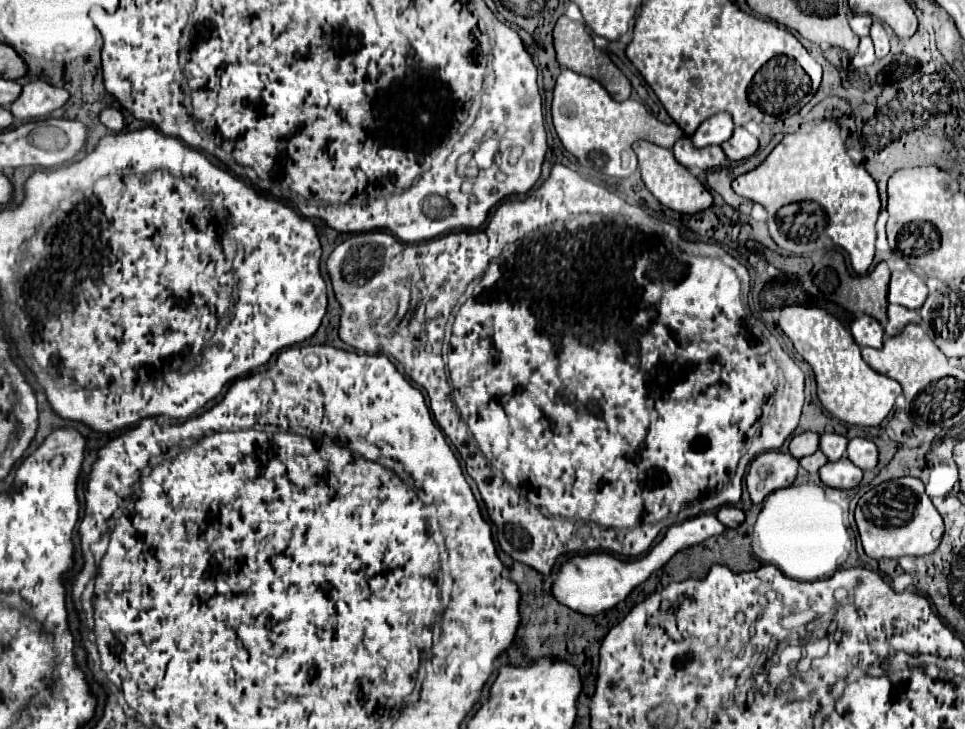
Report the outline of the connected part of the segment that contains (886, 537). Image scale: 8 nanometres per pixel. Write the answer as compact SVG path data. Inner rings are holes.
M896 478L896 480L888 480L878 484L876 488L868 490L856 506L856 526L860 532L860 540L864 546L864 552L874 558L902 558L902 556L924 556L930 554L938 548L942 536L944 536L944 520L938 514L938 510L934 508L930 496L926 496L924 492L924 484L918 478Z

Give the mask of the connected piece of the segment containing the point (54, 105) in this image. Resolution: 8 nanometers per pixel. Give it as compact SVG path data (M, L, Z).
M36 80L28 82L22 88L22 94L10 104L10 112L16 120L32 120L44 118L50 112L58 110L68 100L68 92L64 88L50 86L48 82Z

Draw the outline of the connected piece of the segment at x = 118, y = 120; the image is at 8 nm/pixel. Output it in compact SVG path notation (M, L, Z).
M108 106L108 108L104 108L104 110L100 112L100 122L102 122L108 130L112 130L112 132L120 132L122 126L124 126L124 122L122 122L122 112L120 112L118 108L114 108L114 106Z

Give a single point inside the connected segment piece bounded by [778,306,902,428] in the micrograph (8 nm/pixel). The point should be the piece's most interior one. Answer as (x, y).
(848, 388)

